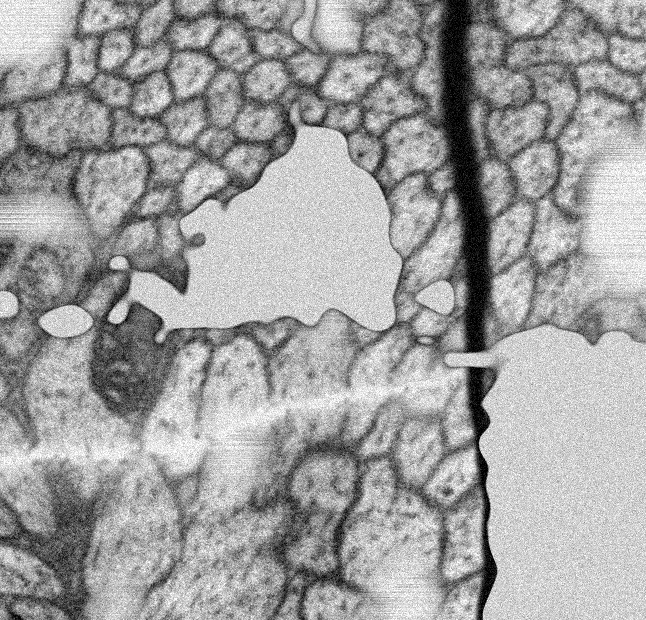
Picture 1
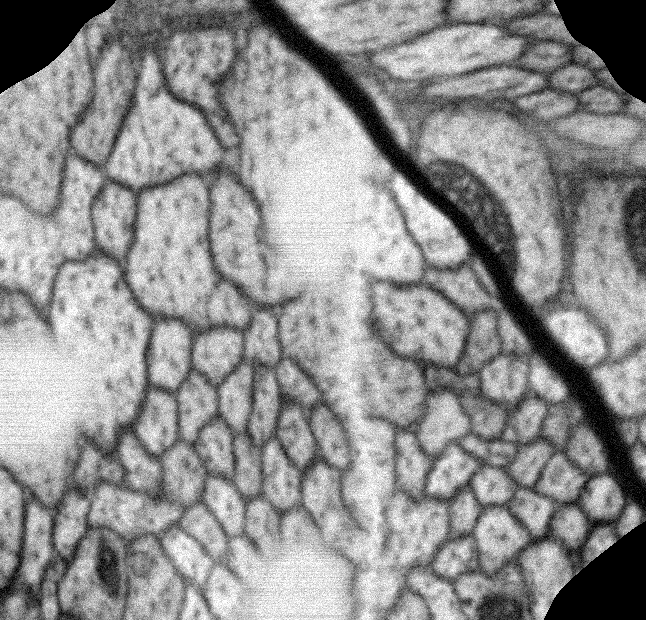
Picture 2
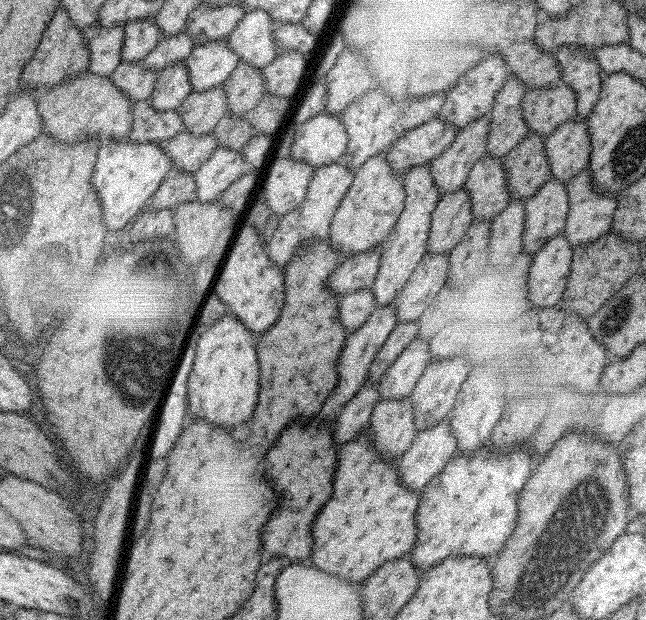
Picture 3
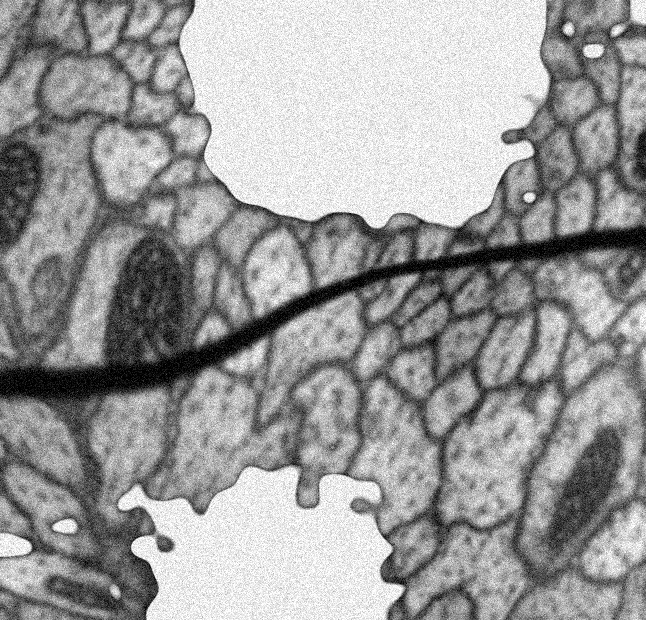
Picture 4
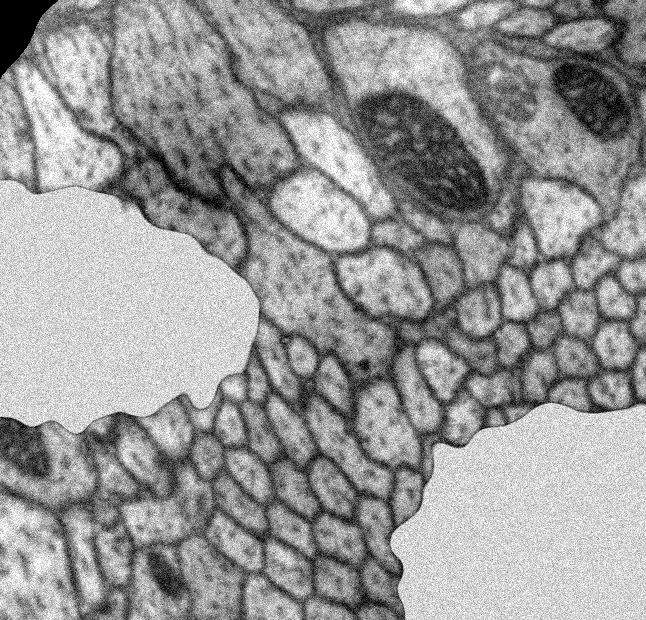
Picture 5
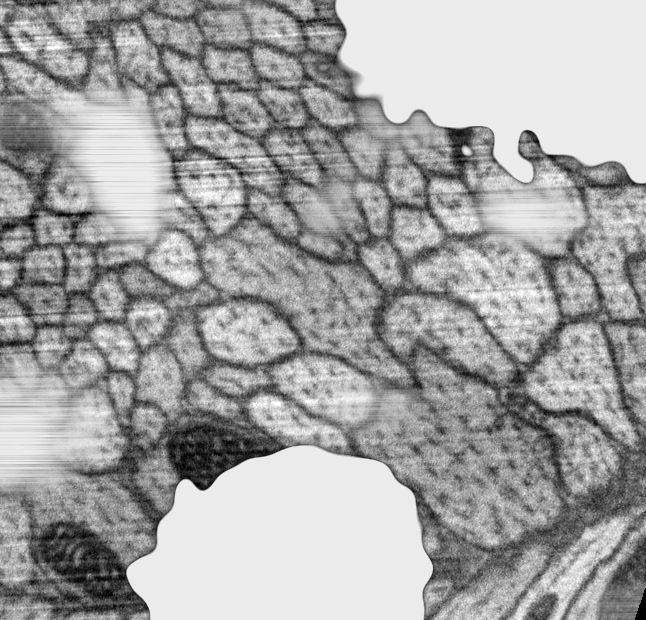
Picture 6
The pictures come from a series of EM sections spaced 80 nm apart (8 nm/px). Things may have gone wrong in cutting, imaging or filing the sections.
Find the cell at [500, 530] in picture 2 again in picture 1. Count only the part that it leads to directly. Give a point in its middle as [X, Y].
[350, 76]

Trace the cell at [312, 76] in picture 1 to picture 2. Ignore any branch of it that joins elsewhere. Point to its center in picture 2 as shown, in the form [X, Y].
[532, 510]

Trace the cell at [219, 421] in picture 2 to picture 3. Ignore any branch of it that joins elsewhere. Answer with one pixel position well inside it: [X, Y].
[451, 343]

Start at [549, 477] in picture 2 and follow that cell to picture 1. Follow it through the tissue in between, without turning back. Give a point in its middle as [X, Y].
[264, 84]

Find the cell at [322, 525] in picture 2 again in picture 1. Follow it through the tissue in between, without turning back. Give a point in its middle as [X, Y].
[425, 274]

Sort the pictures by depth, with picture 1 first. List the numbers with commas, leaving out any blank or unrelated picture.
1, 3, 5, 4, 6, 2

